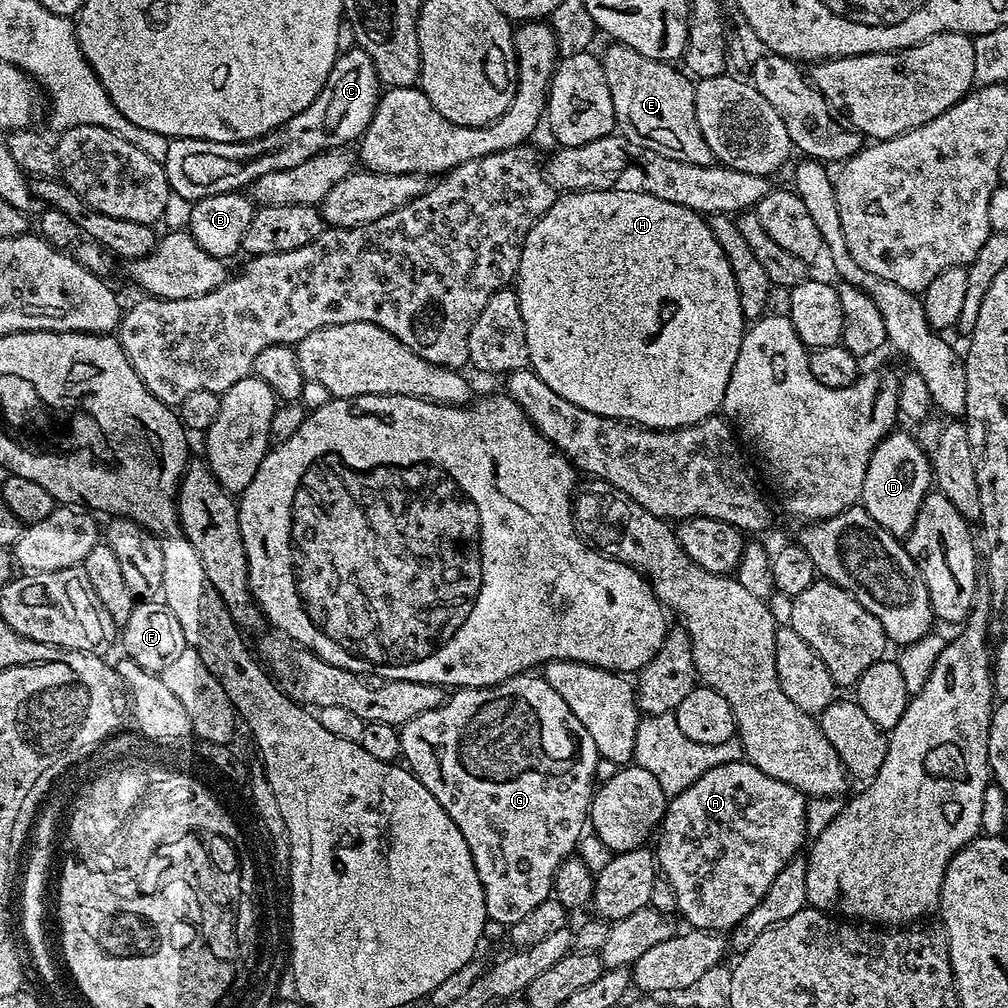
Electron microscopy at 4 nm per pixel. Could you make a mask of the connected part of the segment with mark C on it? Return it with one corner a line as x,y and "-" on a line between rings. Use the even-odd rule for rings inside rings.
352,46
350,50
341,51
337,56
326,82
320,93
294,118
290,118
282,126
278,126
265,136
257,140
250,140
242,144
227,144
226,142
210,142
198,138
176,138
171,141
168,153
162,156
164,173
168,179
169,189
176,192
187,202
195,202
202,198
210,198
227,192
238,192
247,189
258,178
262,178
271,172
278,170
290,170
294,166
302,166
315,156
321,156
323,152
335,152
347,149
347,144
355,145
364,135
364,131
370,126
370,122
376,113
376,107
380,104
382,85
378,78
378,70
366,54
366,50

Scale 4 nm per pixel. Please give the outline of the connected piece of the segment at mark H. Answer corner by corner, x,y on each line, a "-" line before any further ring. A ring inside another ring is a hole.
634,190
570,192
561,195
526,238
520,259
519,284
522,322
526,322
528,363
538,378
542,378
542,382
546,382
554,394
566,398
566,402
574,402
574,406
590,414
657,430
688,428
721,411
726,386
740,353
746,321
742,306
738,306
738,286
734,286
730,262
726,262
722,246
718,246
714,234
708,229
707,219
701,213
674,202
662,202
662,198
654,198
654,194
634,194

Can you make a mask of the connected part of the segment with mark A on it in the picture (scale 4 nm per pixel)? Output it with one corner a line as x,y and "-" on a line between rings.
750,762
743,763
711,768
698,782
671,797
664,809
658,872
672,889
676,912
684,915
685,925
692,930
724,934
741,924
761,904
780,873
797,859
796,851
808,832
809,801
804,793
789,784
782,786
781,780
768,782
765,772

